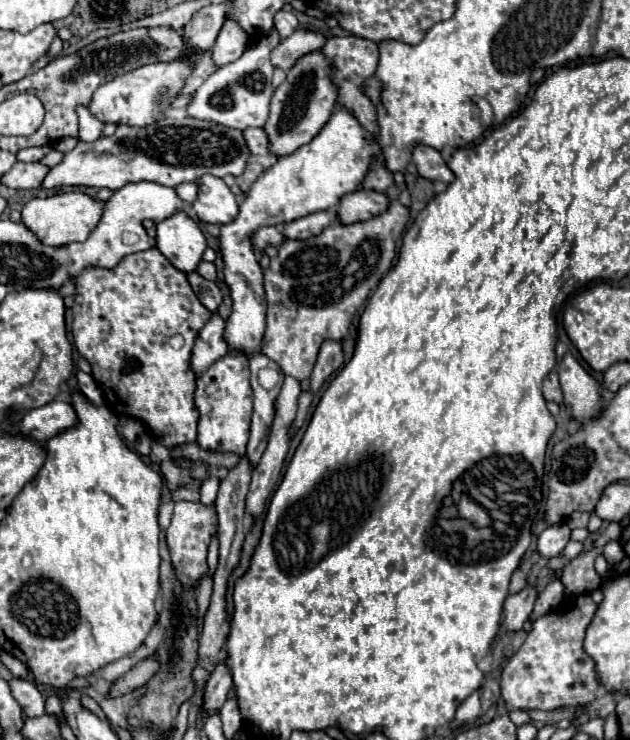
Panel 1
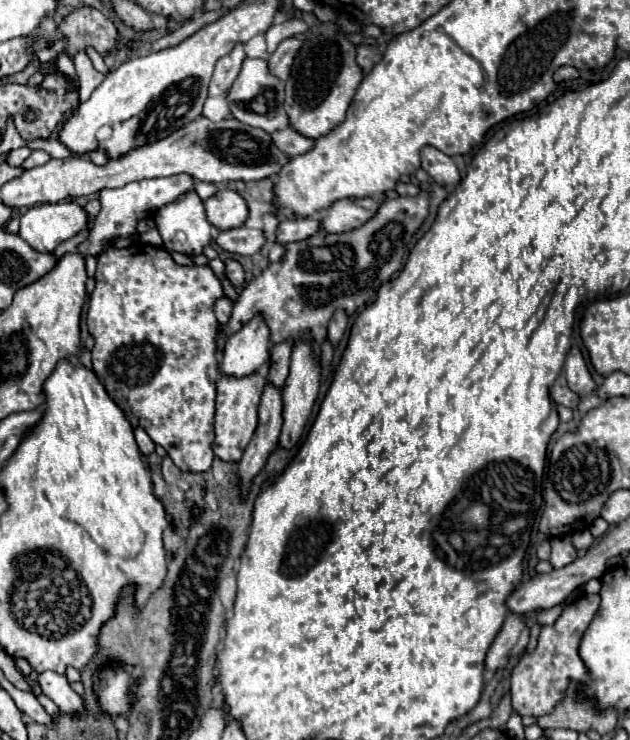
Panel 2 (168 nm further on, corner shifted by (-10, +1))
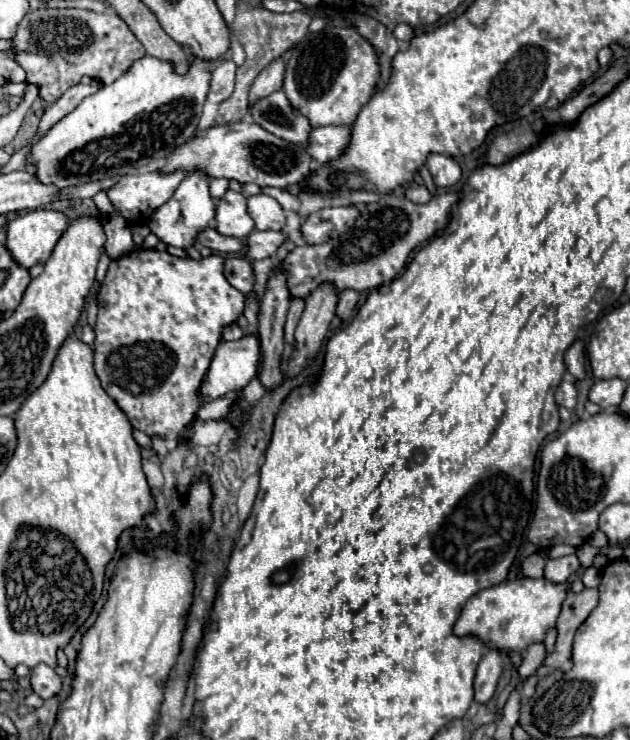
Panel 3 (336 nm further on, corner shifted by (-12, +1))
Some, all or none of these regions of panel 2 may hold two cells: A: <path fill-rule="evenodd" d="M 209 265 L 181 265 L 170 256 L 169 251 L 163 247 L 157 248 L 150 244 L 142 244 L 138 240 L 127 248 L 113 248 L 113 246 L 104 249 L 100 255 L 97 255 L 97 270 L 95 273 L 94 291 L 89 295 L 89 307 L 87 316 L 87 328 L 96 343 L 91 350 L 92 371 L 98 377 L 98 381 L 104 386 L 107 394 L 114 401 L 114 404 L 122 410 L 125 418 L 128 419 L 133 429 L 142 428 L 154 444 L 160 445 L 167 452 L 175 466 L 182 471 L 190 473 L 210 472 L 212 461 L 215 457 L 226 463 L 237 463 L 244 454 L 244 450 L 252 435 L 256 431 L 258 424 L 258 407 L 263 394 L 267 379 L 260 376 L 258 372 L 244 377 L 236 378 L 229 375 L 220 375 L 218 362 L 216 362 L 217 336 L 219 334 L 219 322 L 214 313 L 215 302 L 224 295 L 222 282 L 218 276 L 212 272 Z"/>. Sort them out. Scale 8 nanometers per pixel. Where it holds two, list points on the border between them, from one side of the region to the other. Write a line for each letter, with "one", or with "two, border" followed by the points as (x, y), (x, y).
A: two, border (220, 375), (215, 382), (216, 395), (214, 398), (214, 439), (212, 450), (215, 456)

